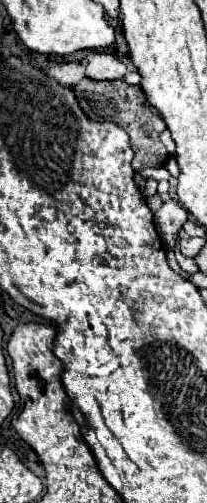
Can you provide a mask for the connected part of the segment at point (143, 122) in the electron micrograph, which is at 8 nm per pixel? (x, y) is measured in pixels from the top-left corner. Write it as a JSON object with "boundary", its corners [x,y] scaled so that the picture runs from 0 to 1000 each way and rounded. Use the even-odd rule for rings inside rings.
{"boundary":[[[396,157],[377,169],[348,173],[348,181],[367,185],[367,197],[377,197],[396,221],[444,241],[560,245],[570,252],[589,252],[628,268],[638,296],[647,296],[647,316],[638,316],[647,340],[667,340],[686,332],[783,332],[802,324],[812,300],[802,300],[802,292],[763,276],[763,268],[802,256],[802,245],[773,237],[773,229],[754,229],[705,209],[705,197],[696,197],[696,185],[686,185],[676,173],[618,169],[609,161],[444,165],[435,157]]]}

